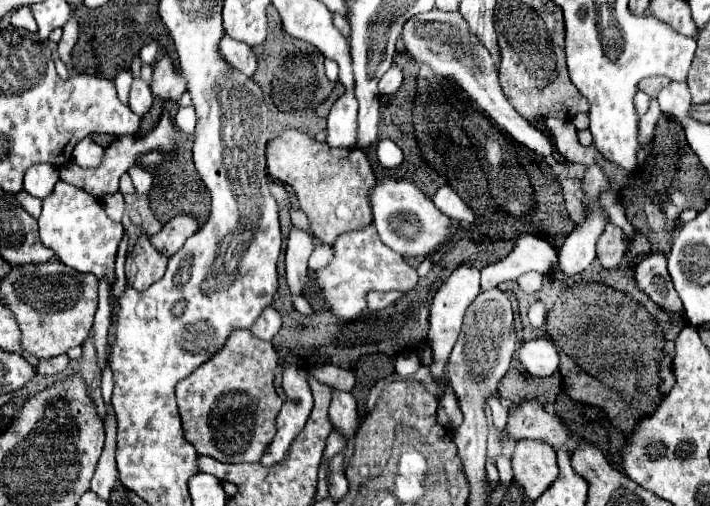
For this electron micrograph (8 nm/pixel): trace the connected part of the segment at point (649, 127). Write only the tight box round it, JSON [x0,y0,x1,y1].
[637,98,661,150]

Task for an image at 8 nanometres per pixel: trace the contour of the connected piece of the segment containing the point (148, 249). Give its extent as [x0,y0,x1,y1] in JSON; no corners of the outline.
[125,234,169,290]

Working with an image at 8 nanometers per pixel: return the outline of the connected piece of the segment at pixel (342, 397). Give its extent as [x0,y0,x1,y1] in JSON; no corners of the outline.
[329,390,359,440]

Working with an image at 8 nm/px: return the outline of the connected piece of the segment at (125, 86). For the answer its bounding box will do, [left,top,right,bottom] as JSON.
[115,70,131,102]

